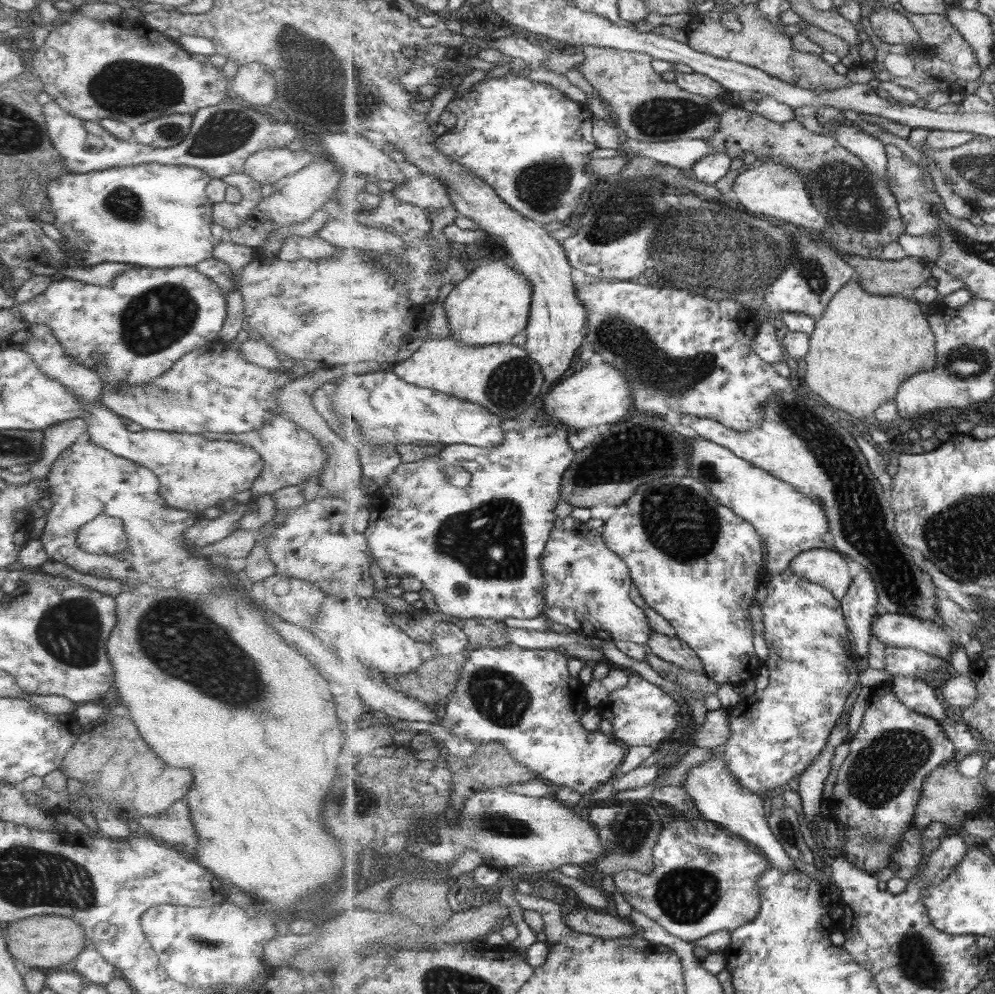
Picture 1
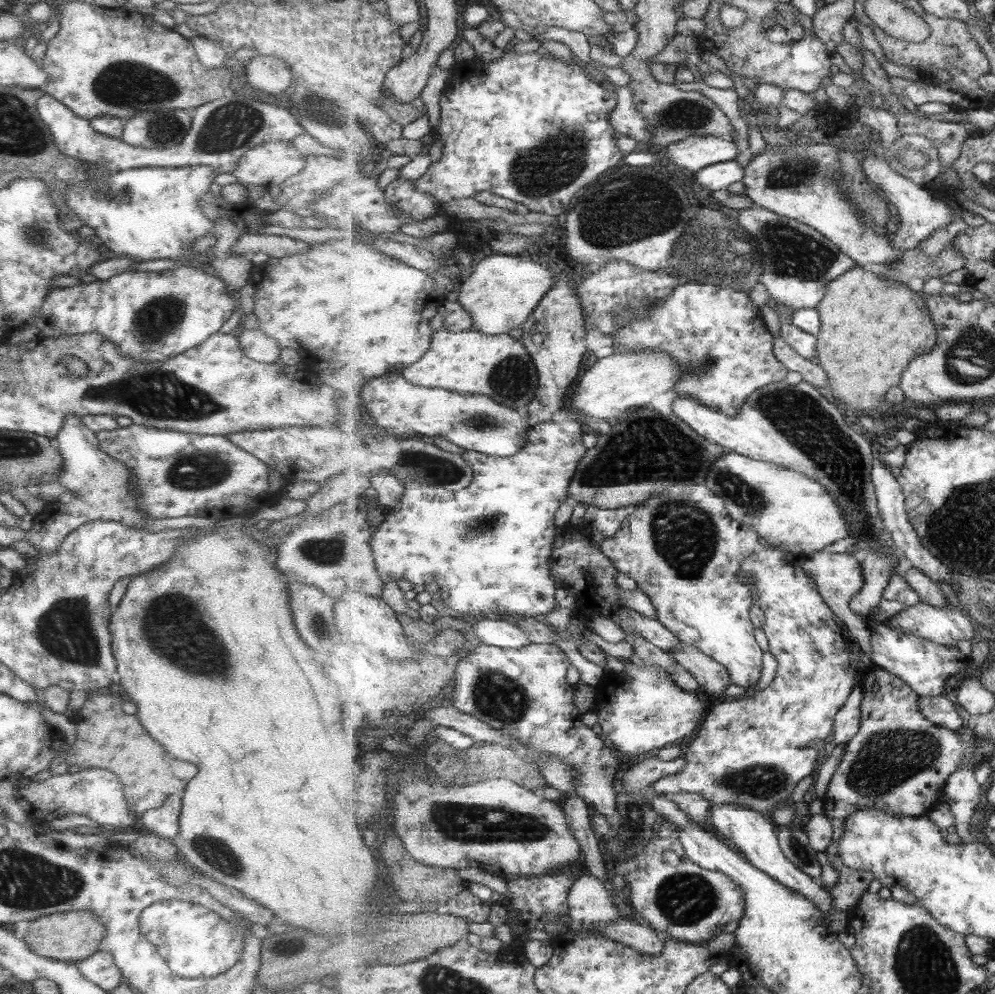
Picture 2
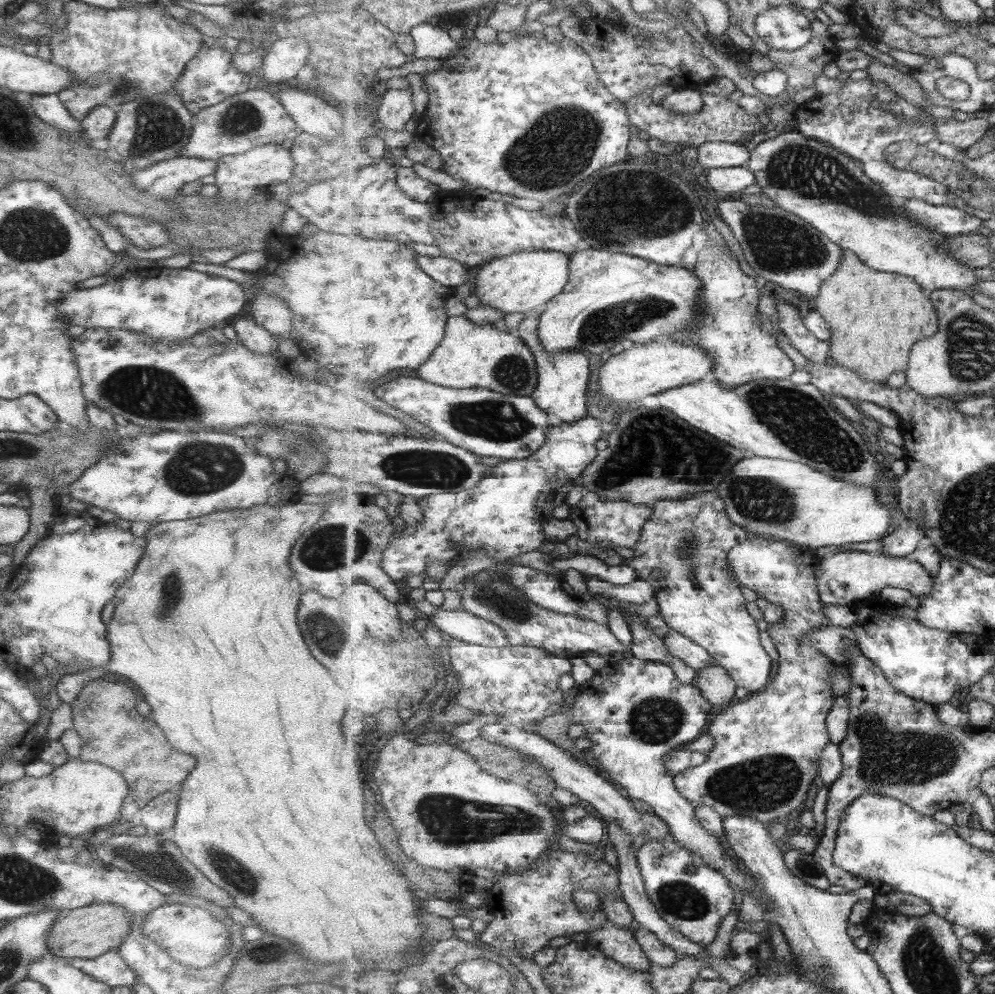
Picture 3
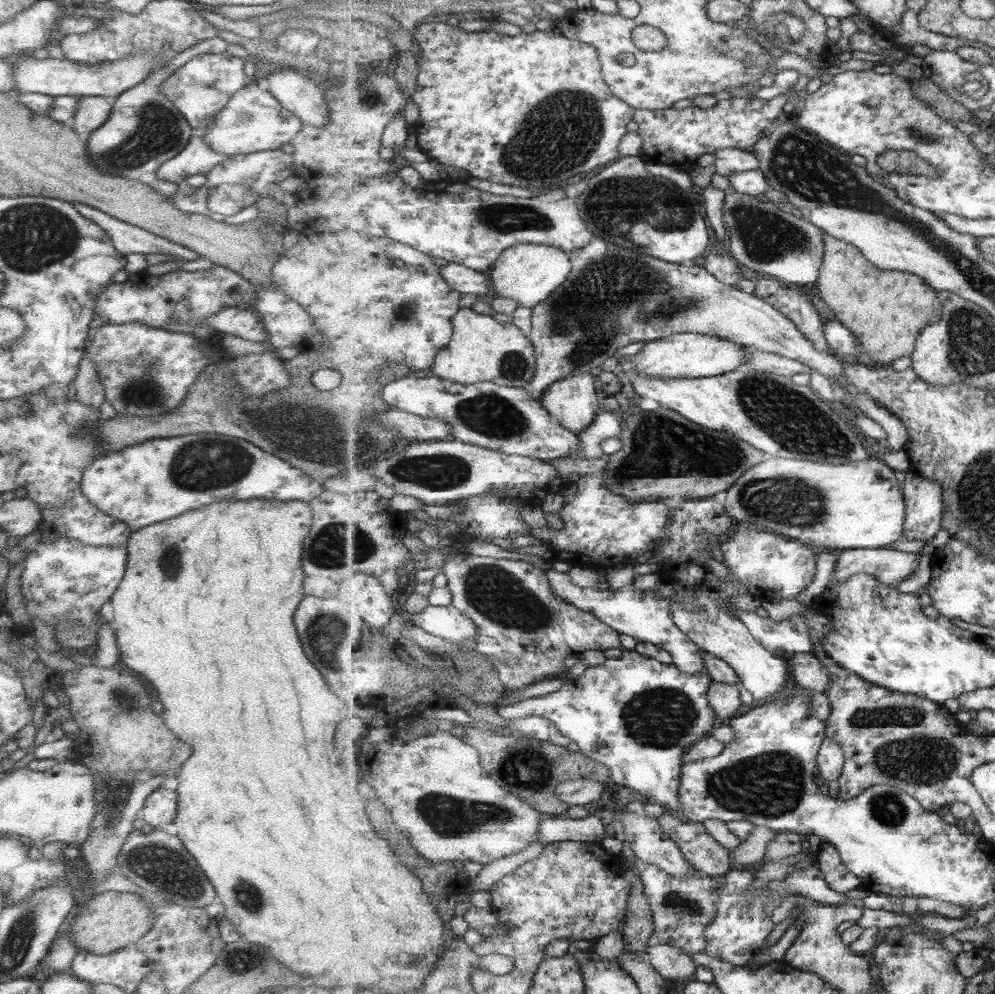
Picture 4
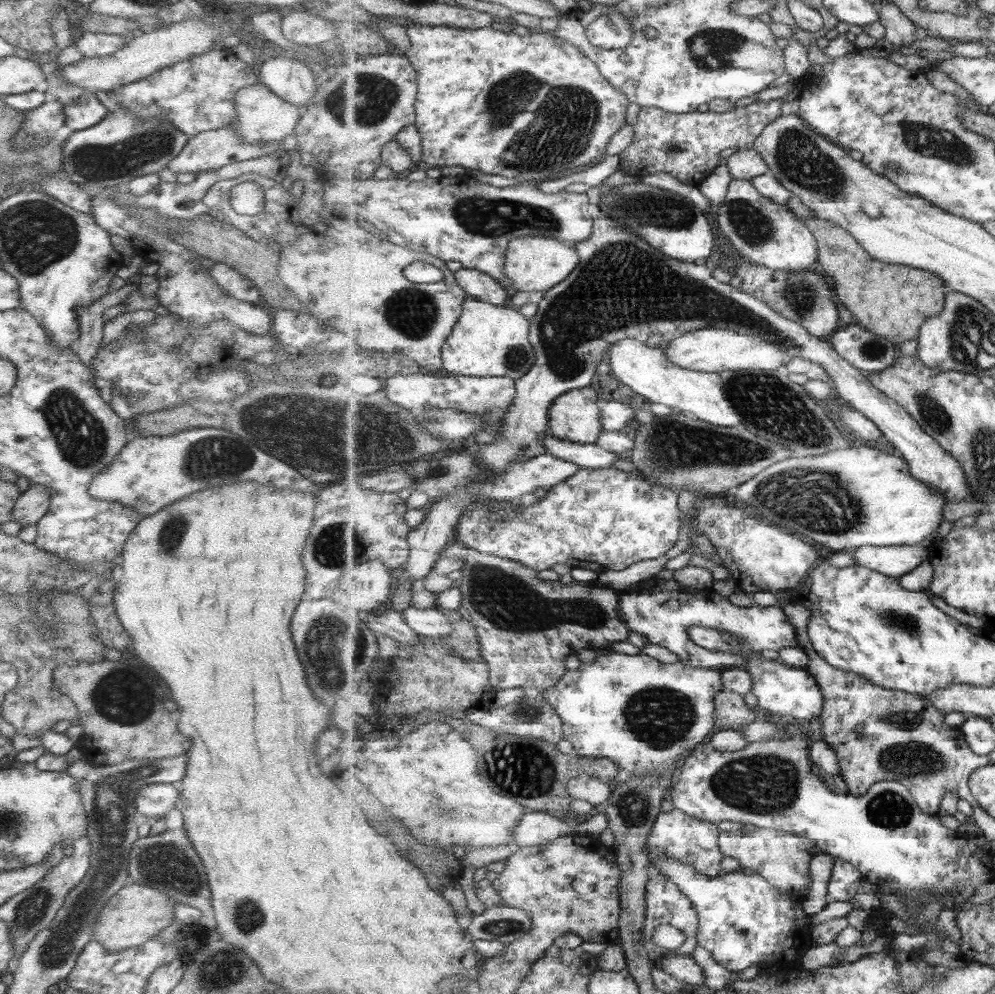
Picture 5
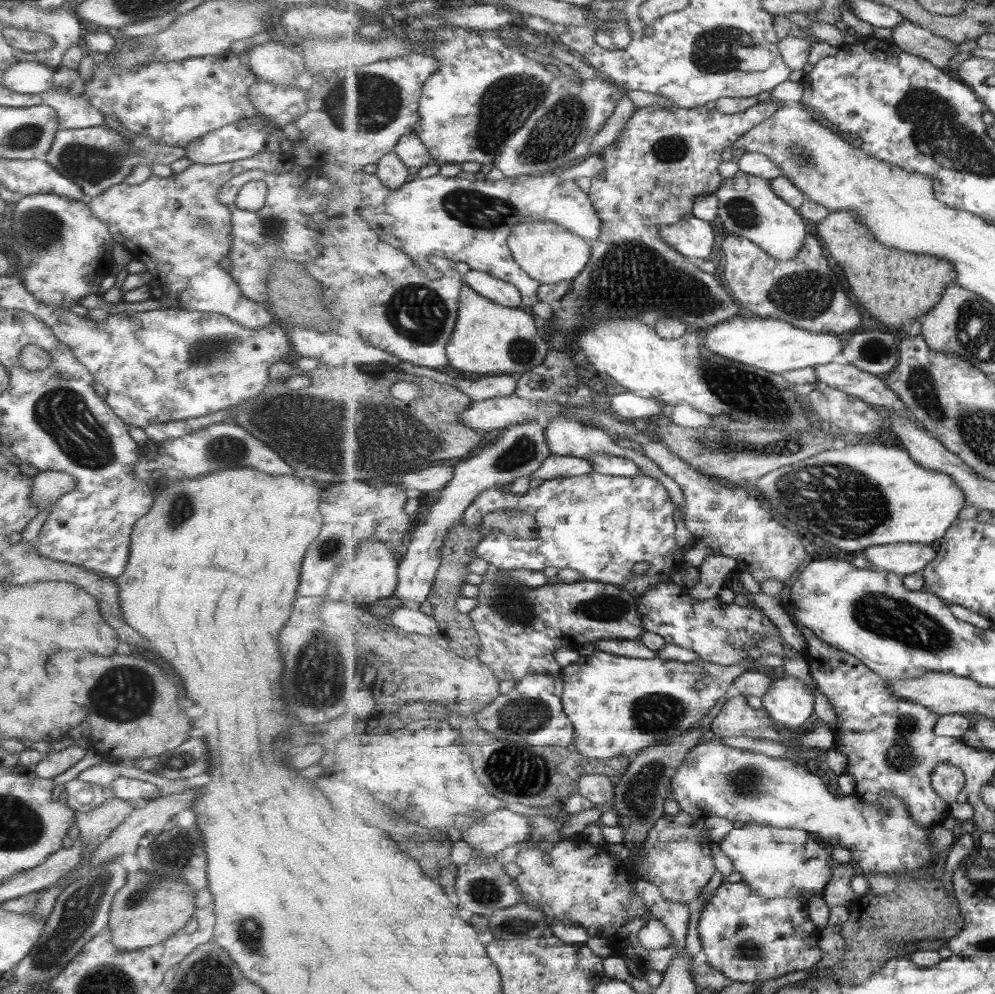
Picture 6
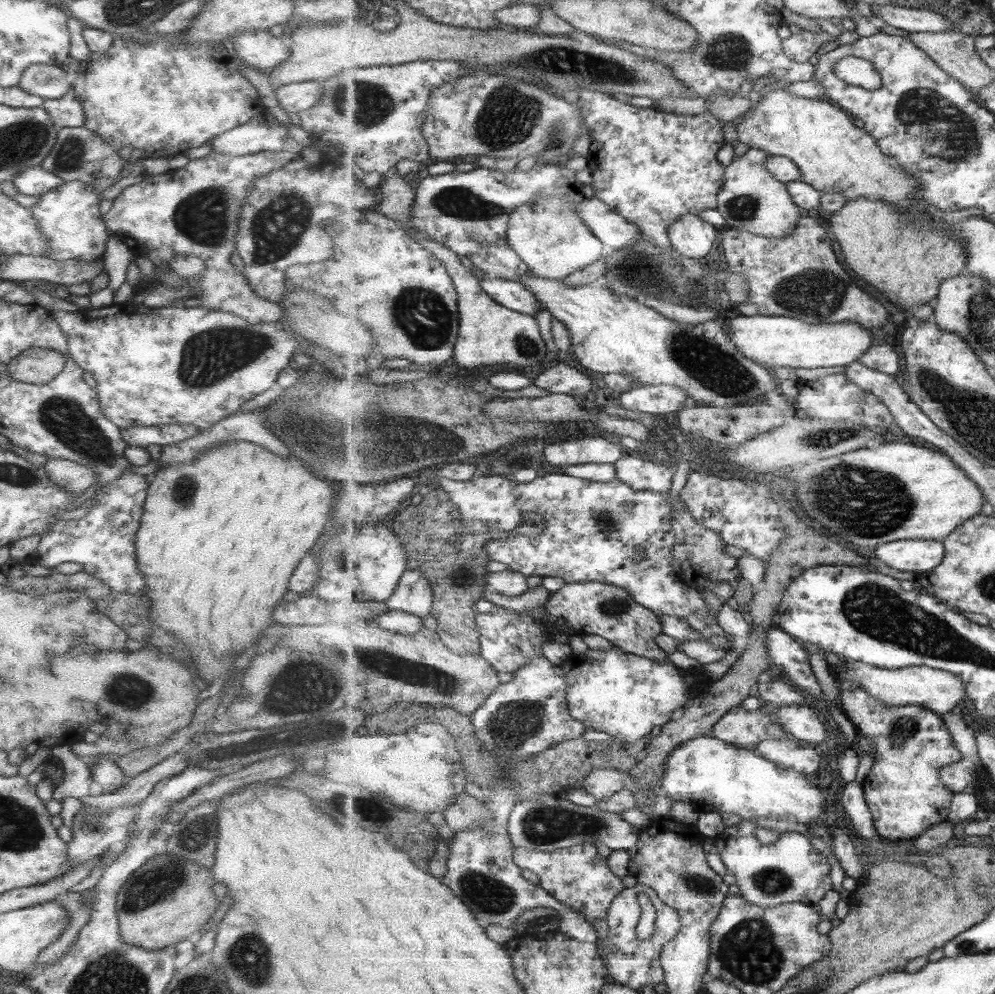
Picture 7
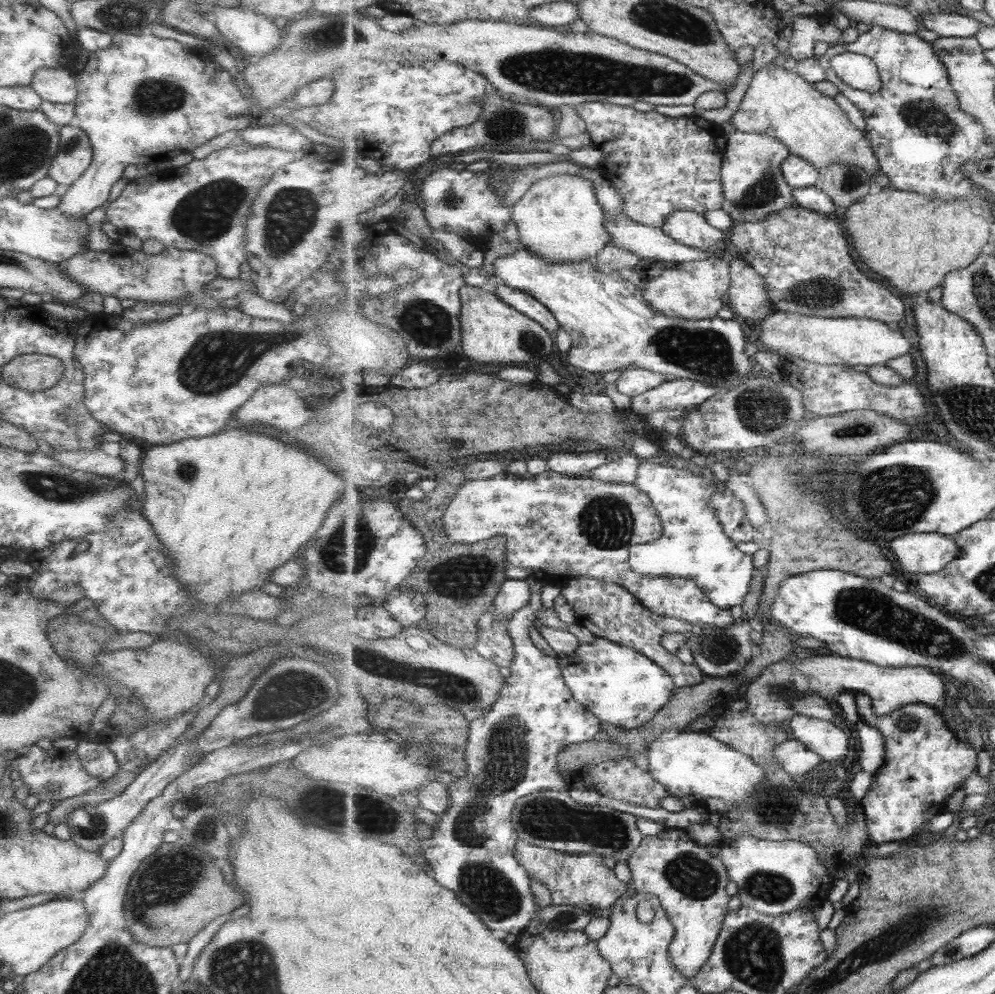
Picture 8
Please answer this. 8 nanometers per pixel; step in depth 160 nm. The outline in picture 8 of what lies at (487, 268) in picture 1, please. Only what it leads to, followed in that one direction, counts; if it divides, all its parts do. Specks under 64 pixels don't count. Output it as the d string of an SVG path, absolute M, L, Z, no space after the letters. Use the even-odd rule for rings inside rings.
M573 173L549 175L535 181L527 194L511 207L512 220L518 229L520 247L524 247L549 262L577 262L597 256L609 242L611 233L604 227L606 214L597 200L595 187L590 180Z

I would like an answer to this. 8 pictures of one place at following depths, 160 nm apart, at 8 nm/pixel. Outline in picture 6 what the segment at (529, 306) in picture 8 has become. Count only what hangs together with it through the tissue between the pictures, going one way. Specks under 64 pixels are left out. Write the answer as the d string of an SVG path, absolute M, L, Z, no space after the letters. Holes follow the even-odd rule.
M471 269L464 274L462 280L481 296L495 301L495 304L509 308L526 308L523 304L522 292L514 284L499 280L491 276L491 273Z

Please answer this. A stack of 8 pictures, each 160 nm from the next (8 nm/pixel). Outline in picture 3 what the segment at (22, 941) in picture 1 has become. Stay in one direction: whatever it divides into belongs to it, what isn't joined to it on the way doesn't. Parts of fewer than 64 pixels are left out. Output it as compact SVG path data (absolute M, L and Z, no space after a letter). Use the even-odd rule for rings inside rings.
M109 903L58 911L45 935L46 952L62 959L92 959L115 949L127 931L130 931L130 918L123 909Z

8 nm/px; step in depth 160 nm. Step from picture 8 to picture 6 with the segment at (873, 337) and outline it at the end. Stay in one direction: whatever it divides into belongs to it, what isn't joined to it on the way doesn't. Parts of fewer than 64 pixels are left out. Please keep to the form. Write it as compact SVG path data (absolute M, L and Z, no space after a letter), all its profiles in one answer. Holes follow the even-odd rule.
M738 316L704 331L705 347L731 361L763 368L783 375L785 372L817 367L841 360L846 347L845 336L831 332L811 332L797 328L786 320L761 316Z

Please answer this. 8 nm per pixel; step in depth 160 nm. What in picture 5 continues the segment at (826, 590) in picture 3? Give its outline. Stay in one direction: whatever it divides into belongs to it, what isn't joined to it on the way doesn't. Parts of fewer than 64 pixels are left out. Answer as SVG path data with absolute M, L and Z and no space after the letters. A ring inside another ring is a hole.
M865 546L855 552L857 565L875 569L885 576L900 577L913 572L921 562L930 558L929 547L913 546Z

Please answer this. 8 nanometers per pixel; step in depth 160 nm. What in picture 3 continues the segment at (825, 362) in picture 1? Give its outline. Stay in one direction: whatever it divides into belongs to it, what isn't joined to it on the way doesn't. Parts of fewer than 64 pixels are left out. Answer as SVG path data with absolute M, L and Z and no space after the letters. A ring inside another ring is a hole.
M844 250L839 270L823 283L815 299L815 310L831 325L831 359L845 368L853 368L863 380L883 385L891 374L906 373L915 344L940 329L938 309L917 280L879 272L850 250Z

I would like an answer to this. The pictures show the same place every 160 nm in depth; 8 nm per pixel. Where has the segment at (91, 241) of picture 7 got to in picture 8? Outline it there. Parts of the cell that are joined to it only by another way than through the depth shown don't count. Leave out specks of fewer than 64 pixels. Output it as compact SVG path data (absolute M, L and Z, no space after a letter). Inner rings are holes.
M114 34L110 39L111 46L109 48L90 52L87 60L85 60L85 64L83 64L83 68L79 72L75 72L76 95L73 102L74 114L79 118L79 128L85 133L91 145L92 157L89 167L59 197L56 209L62 212L62 214L68 214L68 216L83 216L84 218L85 214L107 202L111 184L121 176L123 169L127 165L139 167L148 163L155 164L157 162L170 161L173 156L183 154L184 152L195 153L198 146L201 146L207 140L211 140L211 138L215 138L215 136L219 136L219 134L223 134L223 132L228 130L242 131L253 119L253 116L250 114L250 100L241 94L232 76L225 69L218 68L205 55L195 54L193 50L183 48L175 40L167 40L161 34L159 34L159 38L157 38L157 34Z

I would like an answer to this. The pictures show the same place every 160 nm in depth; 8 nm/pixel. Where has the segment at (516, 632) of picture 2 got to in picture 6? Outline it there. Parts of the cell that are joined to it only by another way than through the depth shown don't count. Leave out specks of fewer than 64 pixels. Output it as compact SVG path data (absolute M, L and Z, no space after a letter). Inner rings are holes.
M406 607L398 608L392 612L388 619L391 626L409 634L434 636L442 633L440 624L434 615L425 614L425 612L421 612L420 608L418 610Z

